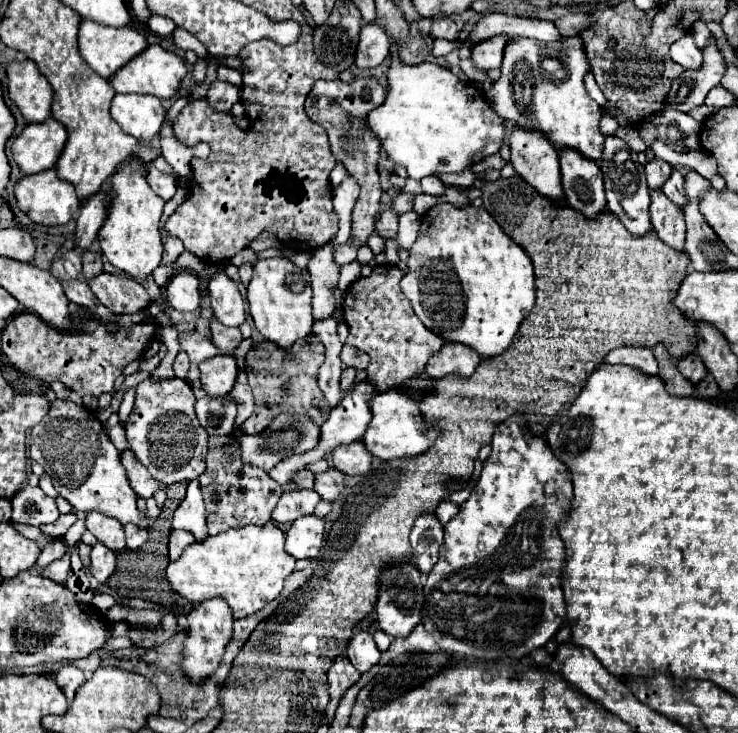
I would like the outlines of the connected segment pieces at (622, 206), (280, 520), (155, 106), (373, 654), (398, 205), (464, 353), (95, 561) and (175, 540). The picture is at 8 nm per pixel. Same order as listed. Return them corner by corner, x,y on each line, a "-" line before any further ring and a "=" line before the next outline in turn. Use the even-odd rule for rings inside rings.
609,136
605,142
605,150
603,150
603,158
601,158
599,166
605,176
607,210
613,212
635,238
645,236
649,230
653,230
651,216
649,216
651,198
649,198
649,188
645,186
645,170
637,160
637,152
629,150
625,146
625,142
621,142
619,138
=
295,488
281,496
277,508
273,510
273,522
277,524
291,524
301,516
307,516
315,510
319,502
319,494
307,488
=
115,94
109,112
125,134
143,142
159,134
165,116
161,100
143,94
=
361,630
353,636
353,640
347,646
347,658
359,672
369,672
381,658
381,652
377,650
373,636
367,630
=
400,192
395,198
391,205
391,209
395,210
398,214
404,214
412,211
413,198
415,195
=
443,344
443,348
433,354
433,358
427,360
425,364
425,372
429,378
445,378
449,374
461,376
461,378
469,378
477,364
481,362
481,358
477,358
477,354
473,354
467,346
457,346
457,344
=
97,542
91,550
91,566
89,572
95,580
99,580
101,584
107,582
107,578
115,572
115,554
103,546
101,542
=
171,530
171,534
169,534
169,560
173,562
173,560
177,560
179,556
181,556
181,552
189,546
189,544
193,544
193,534
189,534
189,532
185,532
185,530

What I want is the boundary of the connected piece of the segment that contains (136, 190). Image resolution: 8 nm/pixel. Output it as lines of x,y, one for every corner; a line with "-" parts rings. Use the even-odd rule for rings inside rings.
131,158
121,164
121,170
109,178
115,198
109,208
107,222
99,230
99,244
103,256
121,272
141,280
147,278
161,262
163,254
163,244
159,236
159,218
165,206
165,200
159,198
147,184
145,176
147,172
141,166
143,162
139,158

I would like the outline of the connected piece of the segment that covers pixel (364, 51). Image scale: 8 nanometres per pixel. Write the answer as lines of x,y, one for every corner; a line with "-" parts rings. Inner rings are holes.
365,24
361,28
359,44
355,50
355,66
361,70
379,66
387,58
389,46
391,42
385,30
381,30
377,24

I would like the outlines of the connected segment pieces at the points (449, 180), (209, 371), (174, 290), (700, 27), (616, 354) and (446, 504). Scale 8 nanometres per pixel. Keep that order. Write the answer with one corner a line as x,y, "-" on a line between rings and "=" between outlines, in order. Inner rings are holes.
470,167
466,168
463,172
456,174
439,174
436,175
441,181
445,184
454,184
455,186
464,186
470,187
473,185
474,180
477,179
476,174
470,169
=
213,356
199,364
201,388
209,396
225,396
231,392
237,378
237,364
233,356
=
181,272
171,278
167,286
165,300
171,304
171,309
179,312
193,312
201,302
199,280
191,272
=
697,21
693,24
690,33
693,36
696,45
700,49
705,47
708,42
708,39
711,36
711,32
708,29
707,25
701,21
=
617,348
605,356
607,364
623,364
633,366
635,370
655,376
657,374
657,358
653,356
651,348
=
443,500
443,502
439,504
439,508
437,508
437,520
439,520
441,524
445,524
445,522
449,522
449,518
453,518
453,514
457,514
457,510
459,510
459,506
451,504
449,500

